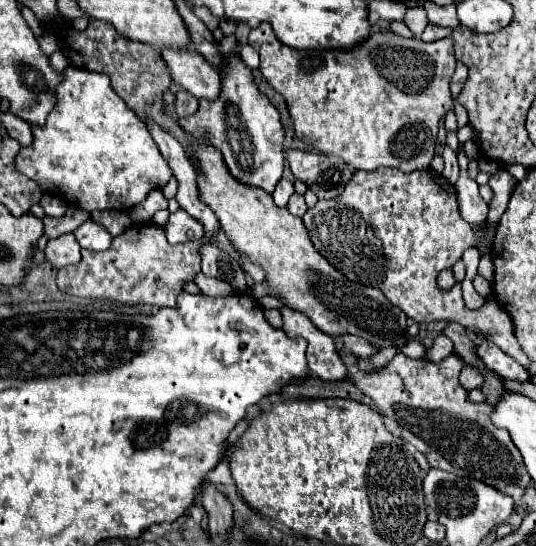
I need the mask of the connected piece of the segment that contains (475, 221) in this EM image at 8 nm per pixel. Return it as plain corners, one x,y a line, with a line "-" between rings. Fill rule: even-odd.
459,143
457,157
459,157
459,179
455,183
455,189
457,189
457,195
459,195
459,211
461,211
461,215
463,215
465,221
469,221
473,227
481,229
481,225
487,219
489,205
481,199
477,183
467,173
469,157
465,155
463,143

